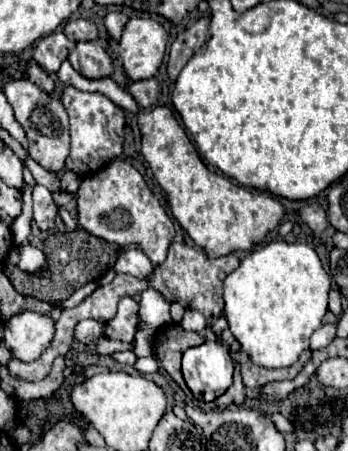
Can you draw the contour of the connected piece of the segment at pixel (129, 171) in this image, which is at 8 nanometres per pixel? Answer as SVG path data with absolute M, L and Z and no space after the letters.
M114 161L106 169L86 177L78 191L78 223L94 237L124 245L138 245L154 265L160 265L166 257L176 229L164 207L152 195L142 175L126 161Z

